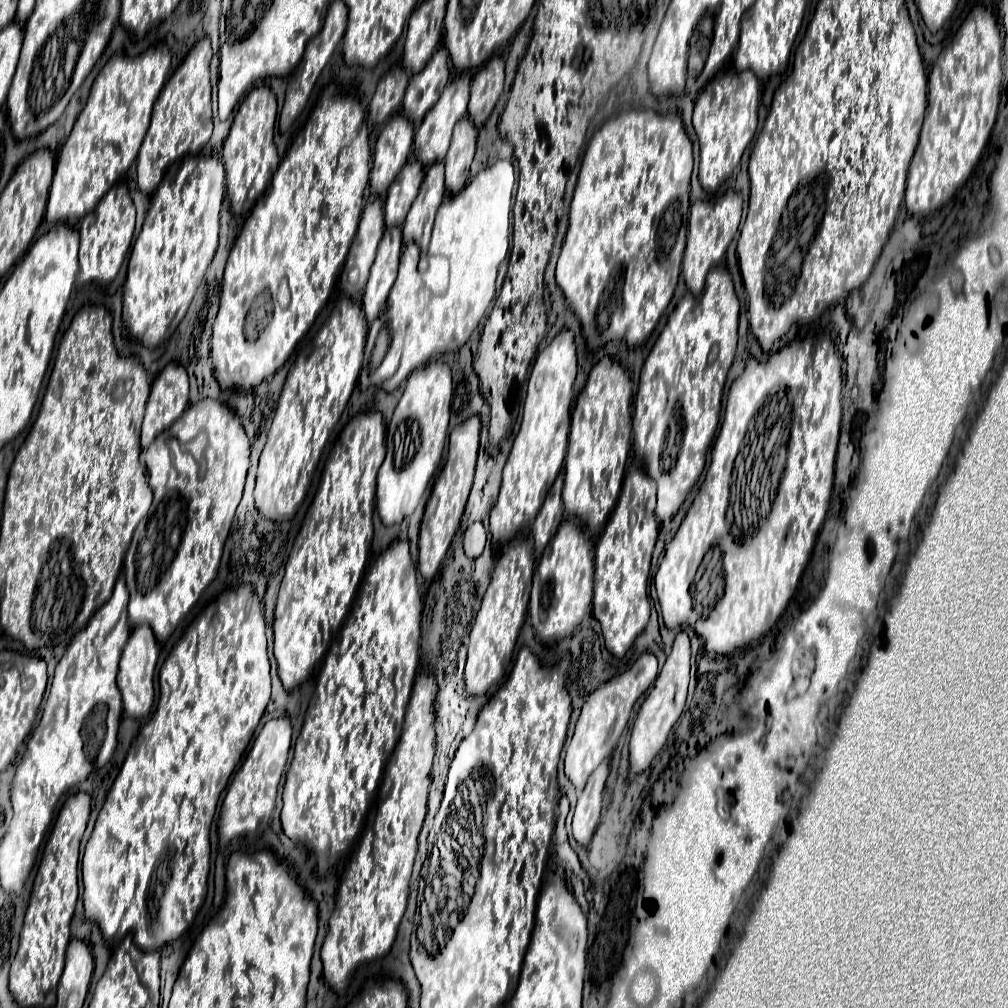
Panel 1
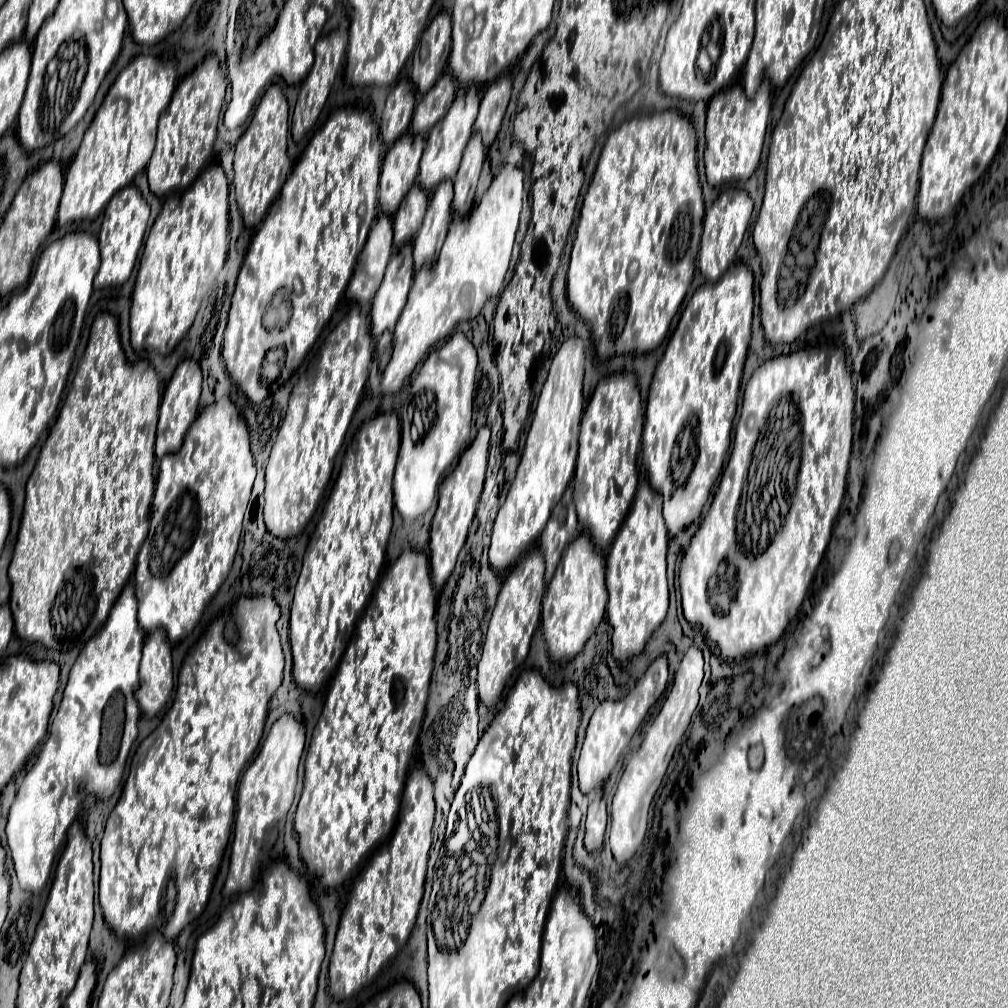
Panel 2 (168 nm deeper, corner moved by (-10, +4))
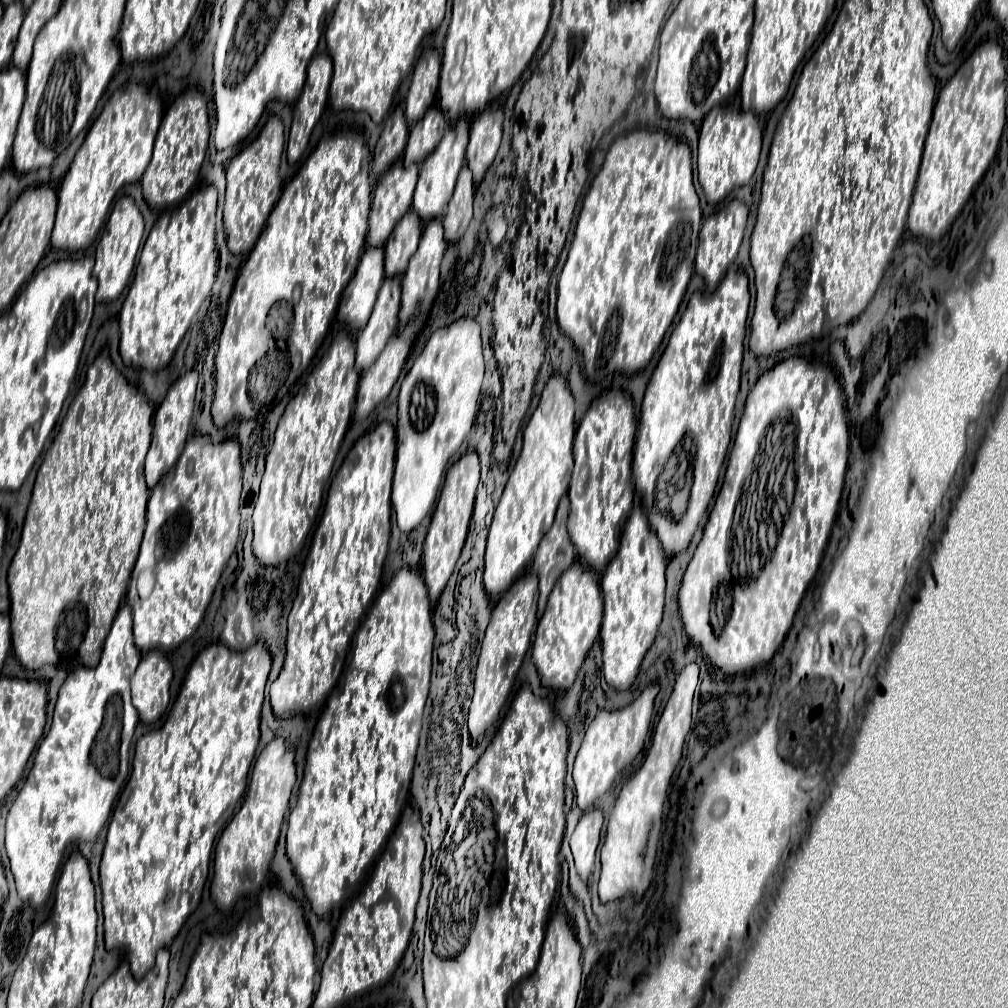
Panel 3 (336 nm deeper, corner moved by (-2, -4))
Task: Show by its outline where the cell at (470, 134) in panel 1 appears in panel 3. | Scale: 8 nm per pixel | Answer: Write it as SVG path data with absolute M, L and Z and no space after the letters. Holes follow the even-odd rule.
M467 165L461 169L459 173L459 181L455 187L455 193L449 201L447 207L447 215L443 219L445 225L445 239L449 243L457 243L463 233L467 231L471 217L473 217L473 193L475 193L475 185L471 179L471 171L467 169Z

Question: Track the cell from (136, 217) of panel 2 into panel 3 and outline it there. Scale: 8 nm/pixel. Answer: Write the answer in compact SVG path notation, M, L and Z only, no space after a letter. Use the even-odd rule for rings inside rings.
M121 197L113 205L113 211L103 229L101 241L97 245L97 263L95 263L95 275L99 281L99 289L95 295L97 301L109 303L109 301L115 301L123 293L123 289L131 277L131 271L135 267L135 257L137 257L137 251L139 251L139 245L143 239L143 227L145 227L145 223L143 223L141 211L137 209L135 201L131 197Z

